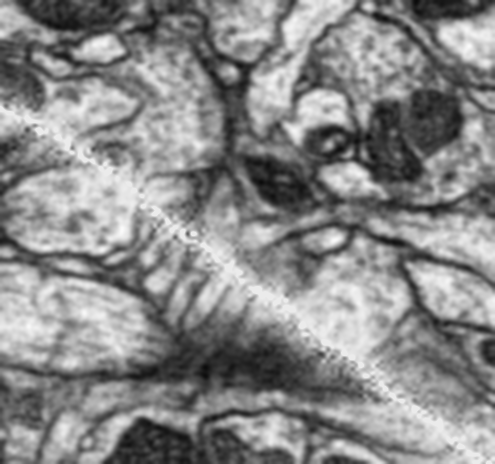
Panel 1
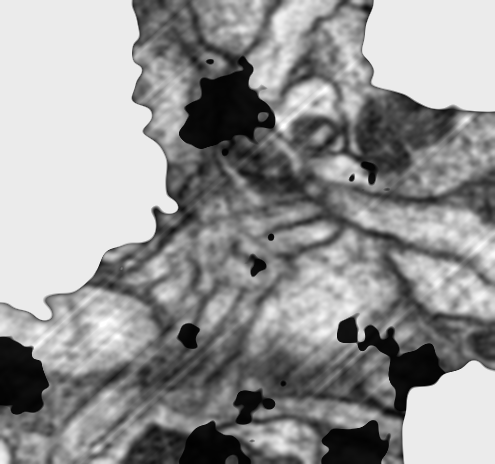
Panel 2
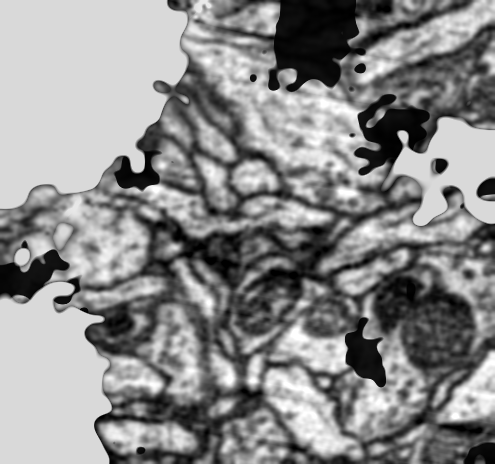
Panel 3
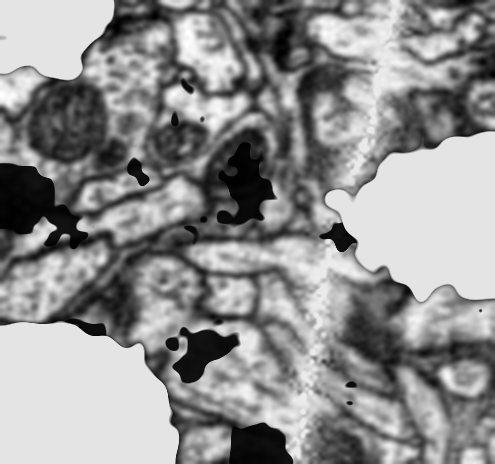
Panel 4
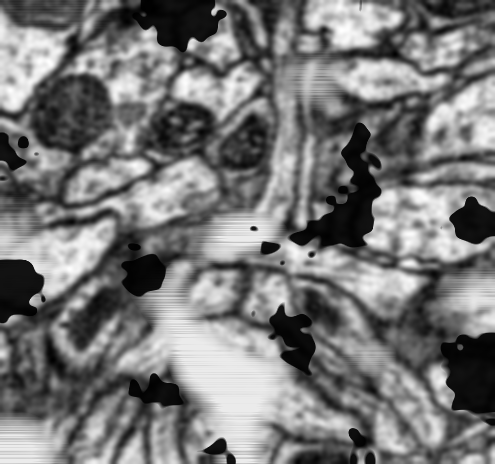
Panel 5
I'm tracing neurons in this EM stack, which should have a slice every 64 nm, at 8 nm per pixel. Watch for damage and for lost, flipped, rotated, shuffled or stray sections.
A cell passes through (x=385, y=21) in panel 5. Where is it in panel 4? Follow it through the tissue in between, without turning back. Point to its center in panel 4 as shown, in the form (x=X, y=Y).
(x=349, y=38)

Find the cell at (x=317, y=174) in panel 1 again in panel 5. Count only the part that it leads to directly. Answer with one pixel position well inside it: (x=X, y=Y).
(x=84, y=185)

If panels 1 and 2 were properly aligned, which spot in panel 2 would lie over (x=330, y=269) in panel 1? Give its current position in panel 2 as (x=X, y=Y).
(x=320, y=261)

